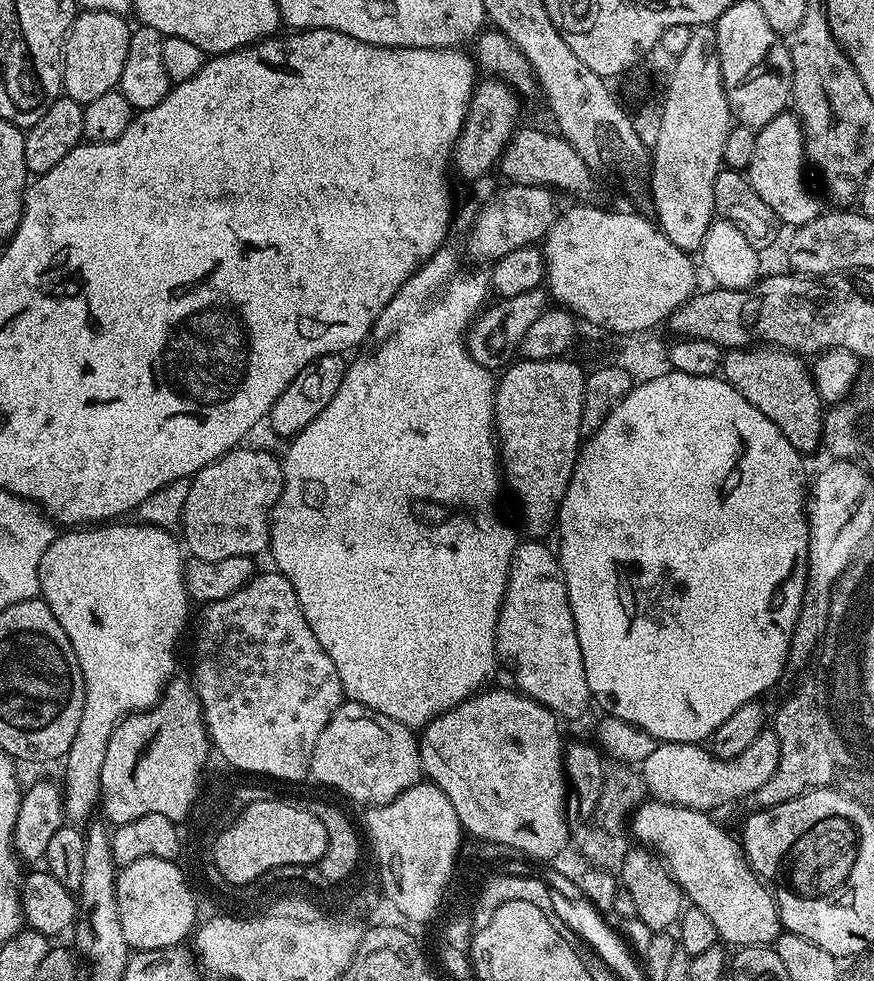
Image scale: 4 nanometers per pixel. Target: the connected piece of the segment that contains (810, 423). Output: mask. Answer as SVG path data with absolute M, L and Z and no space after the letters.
M749 346L733 348L725 351L722 356L722 376L729 384L750 402L750 406L758 406L782 434L786 434L786 442L794 446L802 454L809 454L822 444L822 401L818 390L812 381L812 374L807 363L803 364L801 357L795 352L788 352L784 348L771 346Z

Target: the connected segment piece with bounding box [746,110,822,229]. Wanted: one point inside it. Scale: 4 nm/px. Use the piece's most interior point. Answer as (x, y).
(777, 171)

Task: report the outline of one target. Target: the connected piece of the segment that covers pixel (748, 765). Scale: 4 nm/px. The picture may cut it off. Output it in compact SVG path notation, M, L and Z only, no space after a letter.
M766 730L750 742L747 750L733 760L719 760L707 747L700 744L665 744L657 743L656 749L642 763L642 775L647 791L663 804L675 804L677 808L693 808L699 812L715 813L715 808L723 804L732 804L735 800L750 798L758 790L758 786L766 786L770 778L778 770L780 758L780 739L774 730Z

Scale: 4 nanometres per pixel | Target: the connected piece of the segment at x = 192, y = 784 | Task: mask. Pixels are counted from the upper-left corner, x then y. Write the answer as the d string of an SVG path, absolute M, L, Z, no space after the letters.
M191 679L169 680L163 696L153 708L127 716L110 738L100 775L100 798L102 810L104 808L109 820L107 823L119 826L134 822L134 818L146 818L146 814L162 814L162 818L183 822L196 804L196 795L200 792L200 775L208 764L208 752L208 727L204 724L204 711L195 683Z

